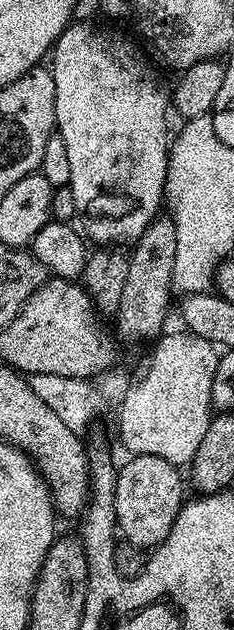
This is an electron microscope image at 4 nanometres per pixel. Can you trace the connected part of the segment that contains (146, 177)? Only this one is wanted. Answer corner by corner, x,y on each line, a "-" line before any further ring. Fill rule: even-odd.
74,21
65,27
61,35
57,37
51,51
51,69
55,80
55,120
57,121
56,133
67,140
67,156
71,163
71,180
69,185
75,192
75,204
78,215
89,221
88,237
94,238
97,244
132,244
143,236
145,229
158,217
160,206
163,206
165,198
165,177
169,167
169,151
171,149
171,130
169,134
169,122
165,119
165,109
168,111
171,106
171,94
168,89
161,87
157,74
153,71
151,63
145,59
145,54
129,38
120,38
117,34
108,34
97,26
88,26
85,22

